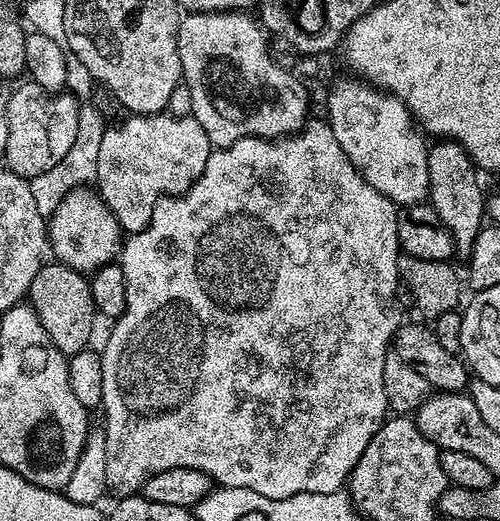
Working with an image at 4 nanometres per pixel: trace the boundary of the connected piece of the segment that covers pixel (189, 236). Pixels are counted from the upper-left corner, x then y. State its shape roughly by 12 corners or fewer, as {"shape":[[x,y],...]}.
{"shape":[[324,119],[124,241],[110,493],[346,487],[398,205]]}

